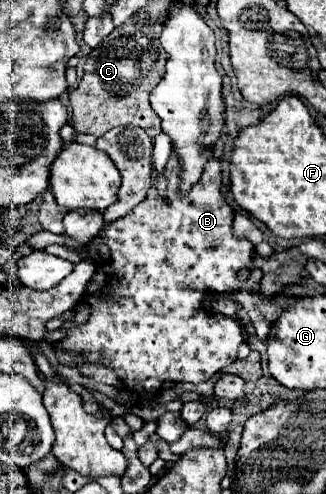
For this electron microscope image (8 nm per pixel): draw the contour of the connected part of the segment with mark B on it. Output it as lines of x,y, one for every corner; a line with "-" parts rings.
170,154
170,160
164,168
164,178
168,180
168,196
162,198
156,190
156,184
148,190
146,198
132,208
124,218
108,222
100,234
98,242
110,248
110,258
104,262
108,266
106,282
110,288
102,290
102,296
84,294
82,300
90,308
90,316
84,324
74,326
76,310
64,312
64,340
58,340
54,350
60,354
78,354
86,362
104,364
114,370
118,380
128,392
138,394
138,398
152,400
156,390
162,388
164,382
206,382
218,370
232,364
236,360
240,344
244,344
244,330
236,318
216,314
206,308
208,292
228,292
232,298
240,288
236,280
236,272
240,268
252,268
254,244
246,238
236,238
232,230
234,210
222,198
222,170
220,158
212,156
202,172
202,178
190,188
190,192
182,192
180,186
180,158
178,154

